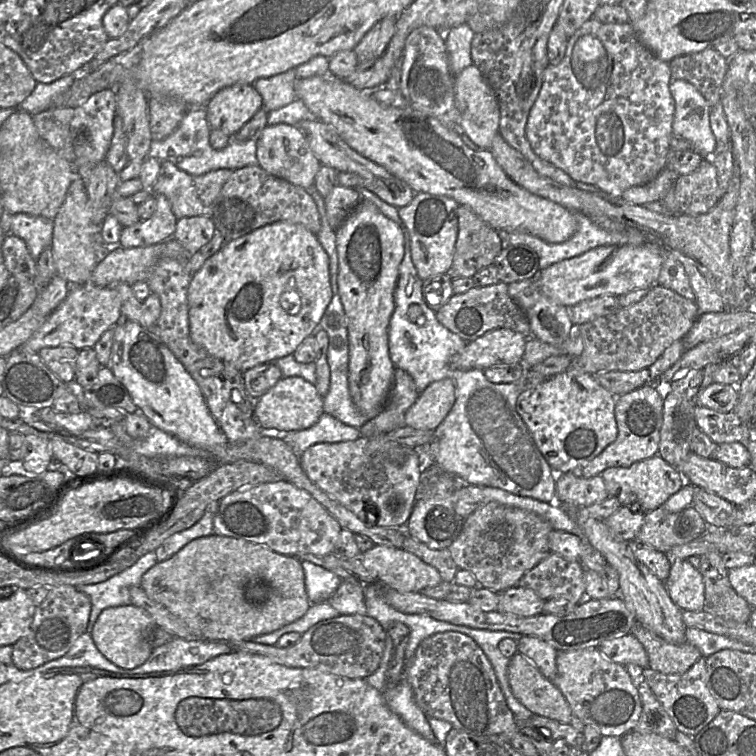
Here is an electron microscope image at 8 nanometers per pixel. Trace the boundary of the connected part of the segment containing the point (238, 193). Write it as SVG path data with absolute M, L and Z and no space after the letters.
M259 165L233 170L215 200L212 220L225 241L277 221L301 224L315 235L322 226L316 203L304 188L267 173Z

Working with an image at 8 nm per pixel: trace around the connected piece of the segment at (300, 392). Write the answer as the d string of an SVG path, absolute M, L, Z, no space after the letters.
M297 376L280 379L267 393L255 402L255 417L263 431L291 432L308 429L313 426L324 413L324 397L318 392L314 384Z

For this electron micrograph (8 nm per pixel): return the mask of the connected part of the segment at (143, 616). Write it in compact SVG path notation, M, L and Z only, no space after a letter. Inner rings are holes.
M133 604L104 609L97 618L91 632L98 650L112 663L133 669L147 661L152 651L151 634L156 625L151 616Z

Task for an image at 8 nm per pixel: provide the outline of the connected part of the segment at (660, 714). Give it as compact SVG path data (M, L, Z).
M630 663L626 669L642 703L639 721L633 730L640 733L654 733L675 740L677 727L650 688L644 675L645 668Z

